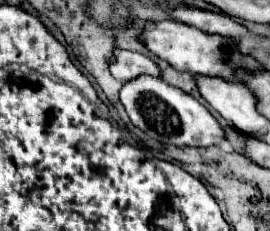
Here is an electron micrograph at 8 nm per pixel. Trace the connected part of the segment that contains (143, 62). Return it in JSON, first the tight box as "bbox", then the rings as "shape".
{"bbox":[110,48,162,82],"shape":[[[120,48],[114,52],[114,58],[110,62],[110,72],[120,82],[128,82],[130,78],[138,78],[142,74],[162,78],[162,70],[154,60],[150,60],[144,54],[130,52],[130,50],[120,50]]]}

